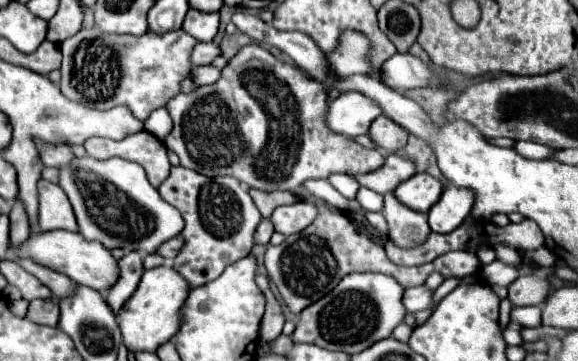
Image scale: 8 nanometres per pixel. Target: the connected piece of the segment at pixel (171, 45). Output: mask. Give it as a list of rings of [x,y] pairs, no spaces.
[[[80,29],[74,37],[68,37],[60,43],[62,49],[62,81],[60,89],[72,101],[80,101],[84,105],[92,105],[96,109],[112,109],[116,105],[124,105],[132,111],[134,117],[148,117],[154,109],[164,107],[172,97],[180,93],[182,79],[190,73],[192,49],[198,43],[192,35],[184,29],[168,31],[168,33],[154,33],[148,31],[144,35],[116,35],[116,33],[102,33],[100,29]]]

